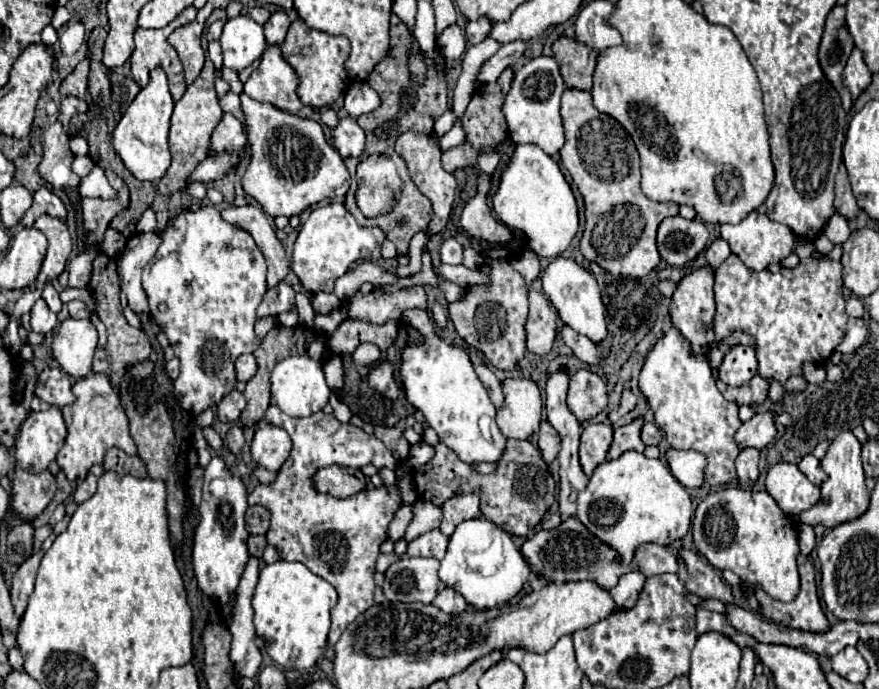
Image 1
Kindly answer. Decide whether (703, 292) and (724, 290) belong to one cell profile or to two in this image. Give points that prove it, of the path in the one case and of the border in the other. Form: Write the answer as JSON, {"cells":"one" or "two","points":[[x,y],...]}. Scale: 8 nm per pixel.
{"cells":"two","points":[[710,349],[707,346],[714,340],[712,325],[716,312],[714,269]]}

